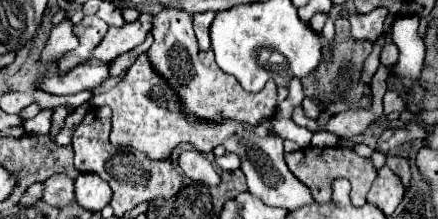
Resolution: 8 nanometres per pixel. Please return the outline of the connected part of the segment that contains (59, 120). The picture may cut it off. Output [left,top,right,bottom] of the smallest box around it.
[50,106,68,140]

